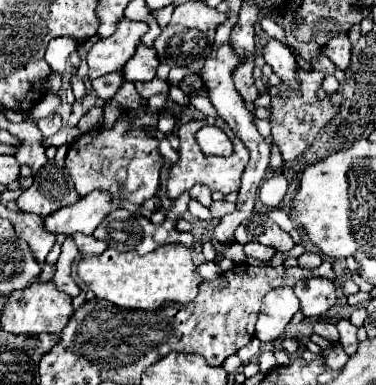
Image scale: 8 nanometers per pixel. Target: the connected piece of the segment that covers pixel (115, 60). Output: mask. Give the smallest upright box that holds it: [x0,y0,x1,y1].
[87,17,149,79]

